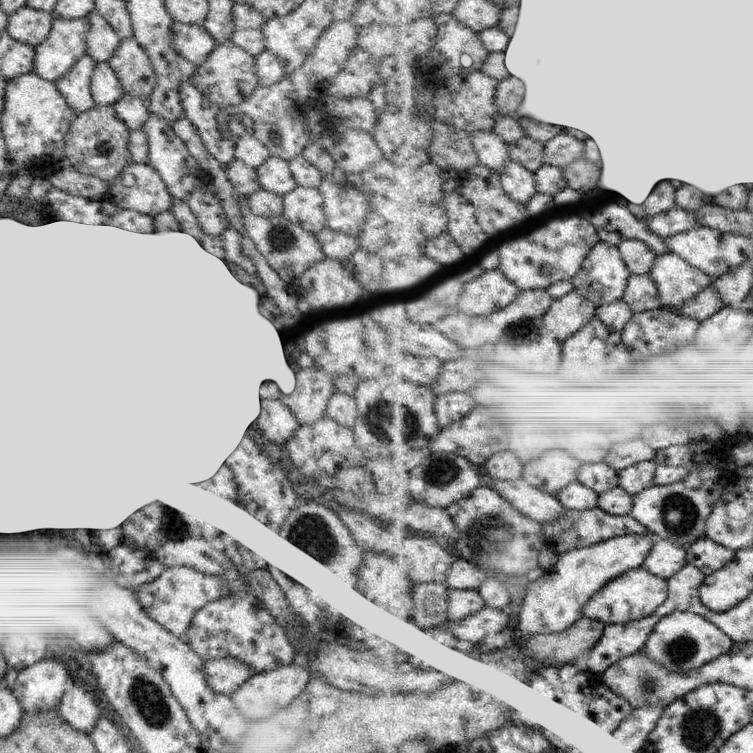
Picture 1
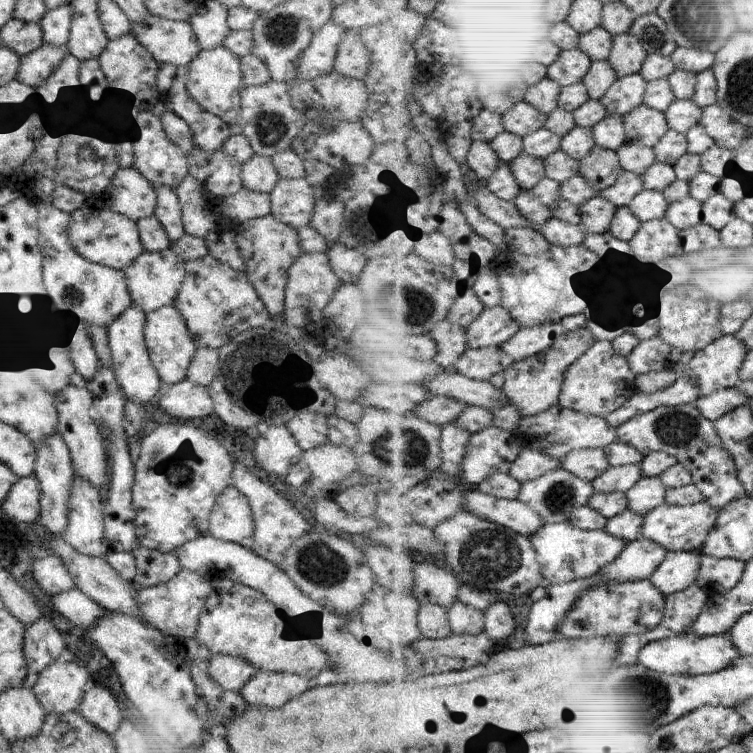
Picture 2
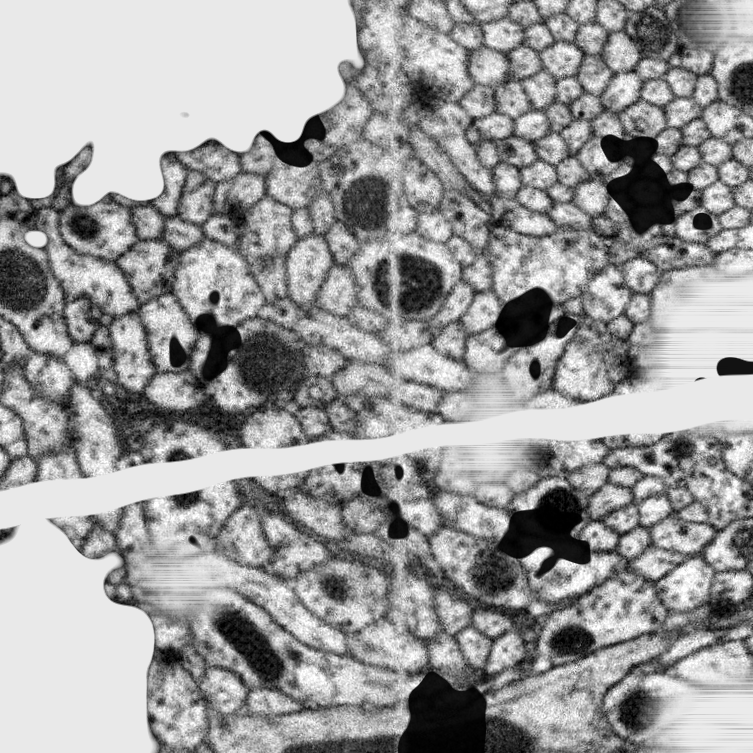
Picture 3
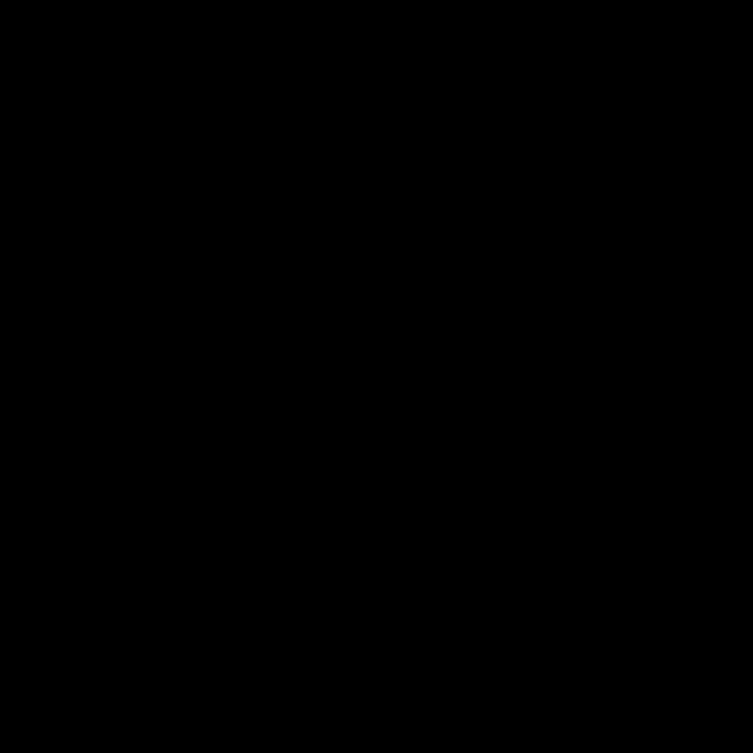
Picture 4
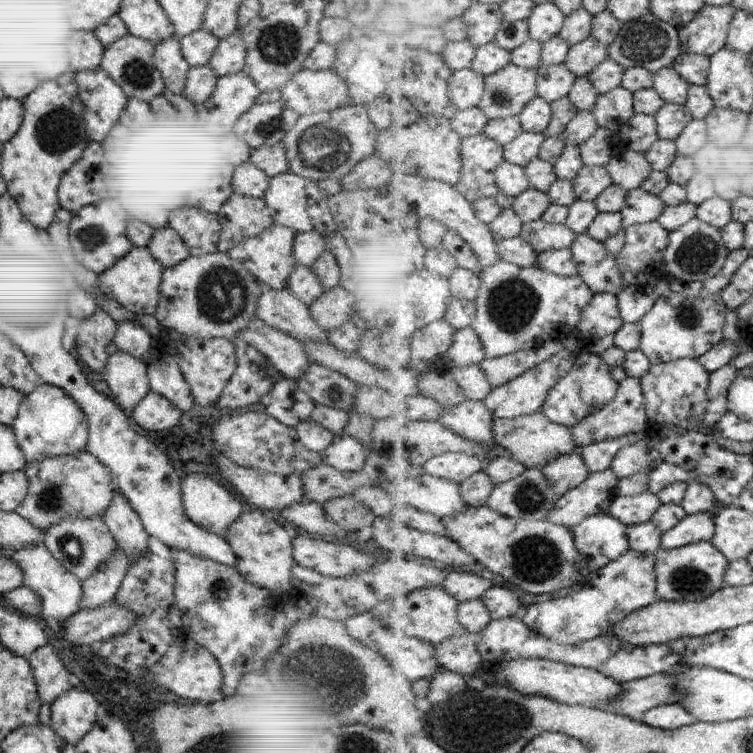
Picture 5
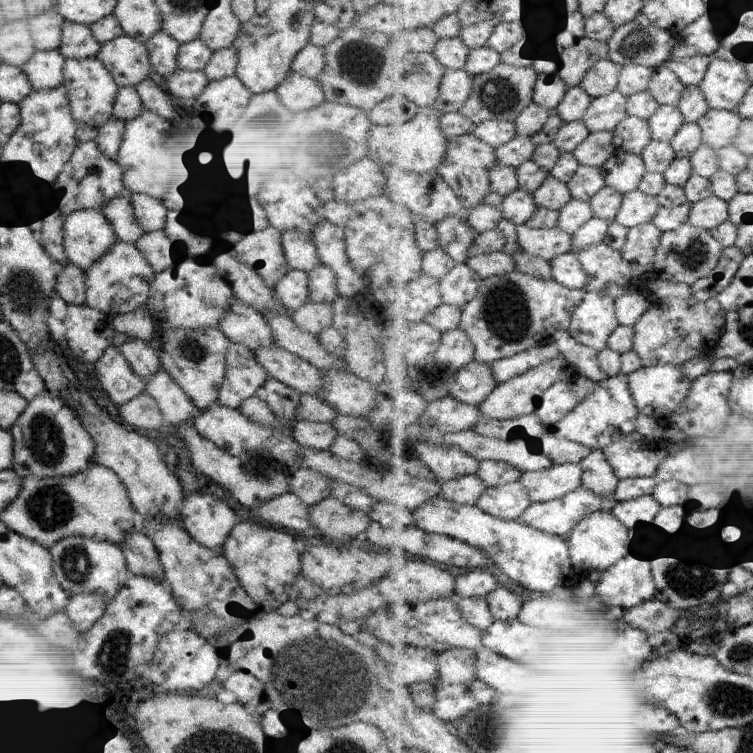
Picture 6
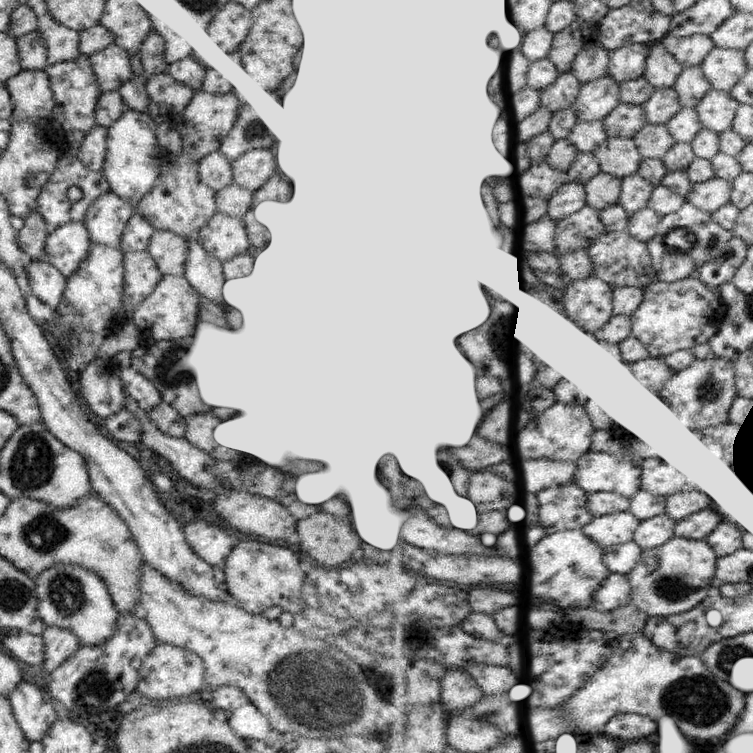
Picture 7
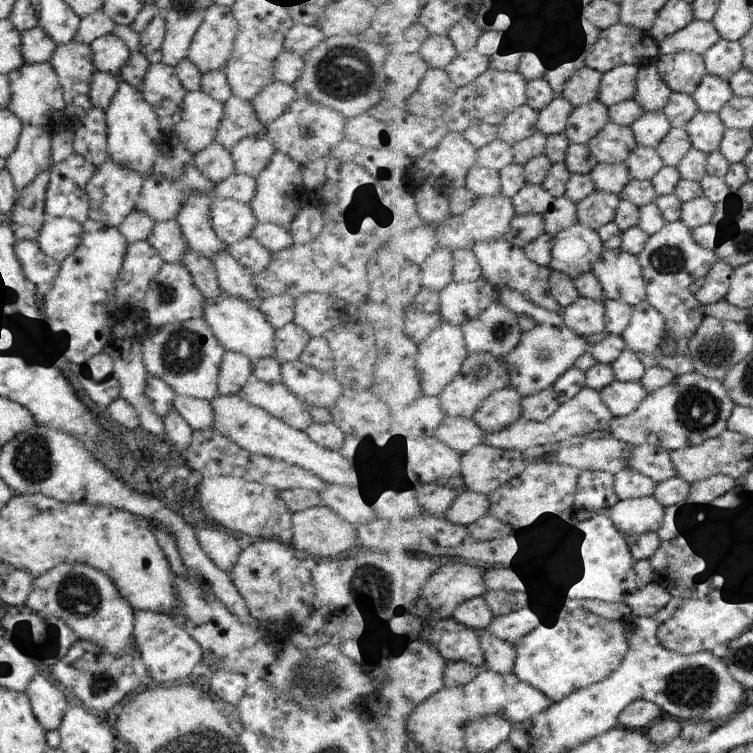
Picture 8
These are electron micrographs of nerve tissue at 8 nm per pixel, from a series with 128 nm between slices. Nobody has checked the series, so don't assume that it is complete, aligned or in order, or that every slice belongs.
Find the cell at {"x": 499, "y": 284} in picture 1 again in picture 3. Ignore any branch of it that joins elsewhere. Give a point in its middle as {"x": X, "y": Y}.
{"x": 487, "y": 310}

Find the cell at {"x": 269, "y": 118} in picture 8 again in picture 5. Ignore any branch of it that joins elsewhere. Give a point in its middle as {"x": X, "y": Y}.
{"x": 307, "y": 93}

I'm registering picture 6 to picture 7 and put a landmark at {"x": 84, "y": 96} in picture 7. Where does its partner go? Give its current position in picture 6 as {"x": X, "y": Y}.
{"x": 91, "y": 84}

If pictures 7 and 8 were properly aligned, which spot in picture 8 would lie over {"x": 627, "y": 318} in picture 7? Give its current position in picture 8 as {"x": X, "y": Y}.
{"x": 624, "y": 333}

